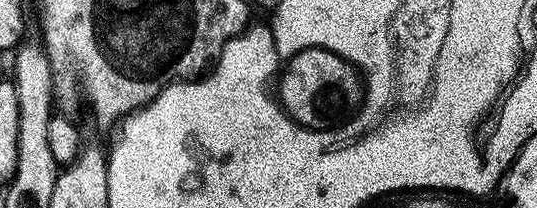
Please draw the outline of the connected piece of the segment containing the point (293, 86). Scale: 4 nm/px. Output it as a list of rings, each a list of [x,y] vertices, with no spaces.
[[[312,46],[293,55],[284,65],[285,71],[282,72],[277,86],[275,82],[275,97],[281,103],[286,114],[301,126],[305,126],[308,130],[328,130],[336,127],[342,119],[352,118],[361,109],[363,105],[363,79],[356,66],[350,62],[344,62],[335,52]]]

